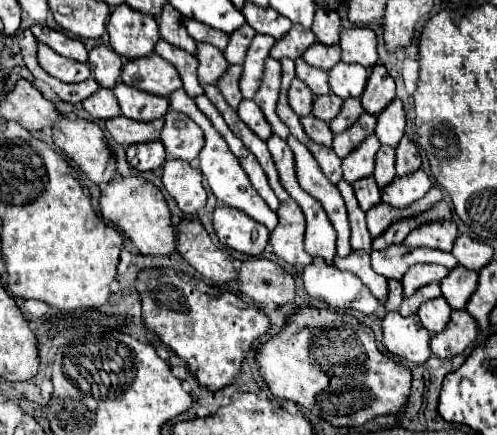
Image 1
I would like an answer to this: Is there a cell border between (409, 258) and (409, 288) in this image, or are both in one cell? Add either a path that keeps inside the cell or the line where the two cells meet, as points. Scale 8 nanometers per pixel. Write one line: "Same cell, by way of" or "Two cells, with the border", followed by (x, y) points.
Two cells, with the border (401, 280), (404, 278), (406, 271), (408, 271), (410, 267), (416, 266), (417, 264), (438, 264), (447, 267), (450, 270)

